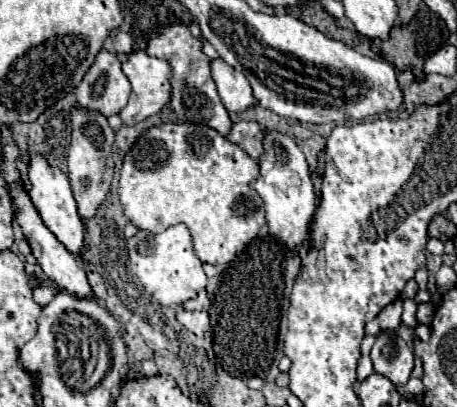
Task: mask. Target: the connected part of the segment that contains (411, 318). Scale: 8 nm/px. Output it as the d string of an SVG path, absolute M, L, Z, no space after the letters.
M405 299L403 301L403 323L407 323L409 327L417 327L417 319L415 319L415 299Z

